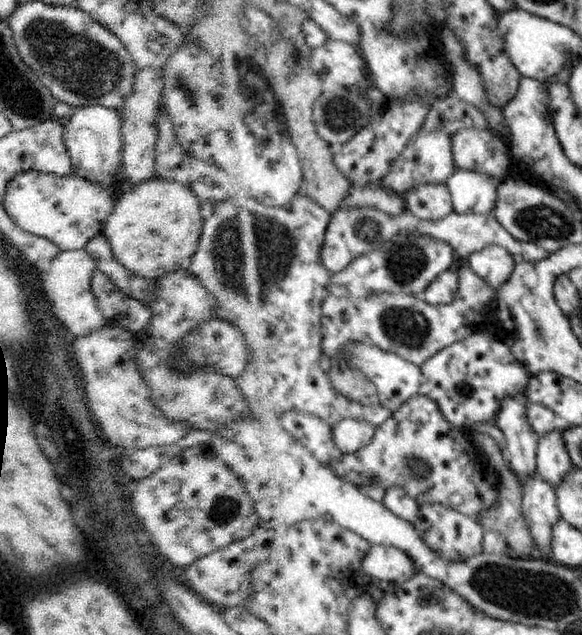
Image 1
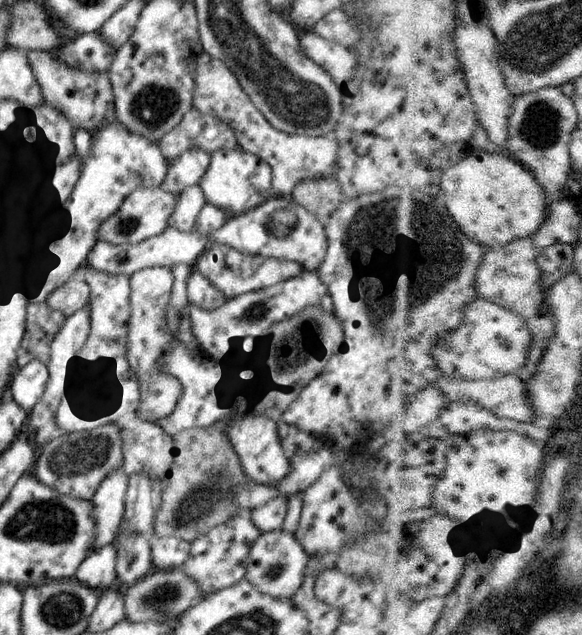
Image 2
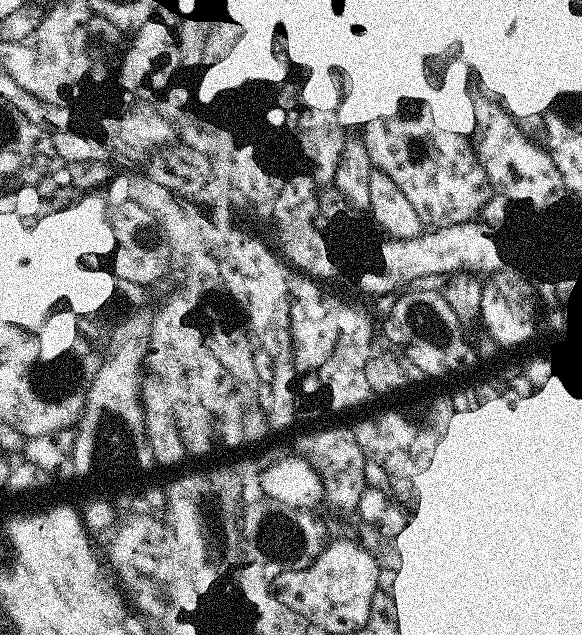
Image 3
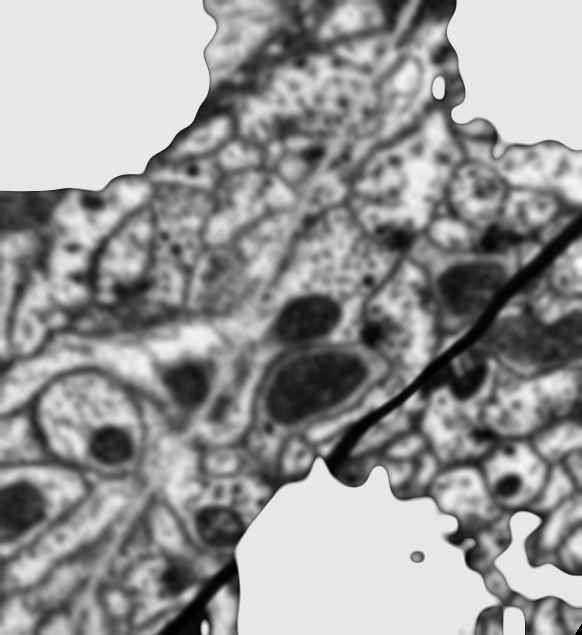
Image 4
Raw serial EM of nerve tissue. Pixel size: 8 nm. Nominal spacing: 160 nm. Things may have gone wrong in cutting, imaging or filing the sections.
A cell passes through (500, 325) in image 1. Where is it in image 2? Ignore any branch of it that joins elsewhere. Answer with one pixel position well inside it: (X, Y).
(110, 295)

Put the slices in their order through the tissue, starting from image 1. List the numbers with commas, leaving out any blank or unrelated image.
1, 2, 4, 3

